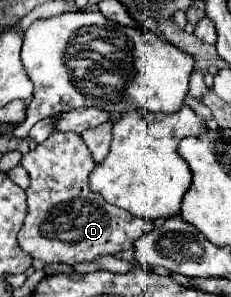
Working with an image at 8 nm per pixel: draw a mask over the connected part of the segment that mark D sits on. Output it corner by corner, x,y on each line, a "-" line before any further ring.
53,131
43,143
23,155
21,167
29,171
31,185
27,189
29,211
17,241
33,259
77,265
93,261
99,255
115,255
123,249
131,249
137,237
153,229
151,221
129,215
127,211
109,205
101,195
91,193
89,173
95,163
81,135

